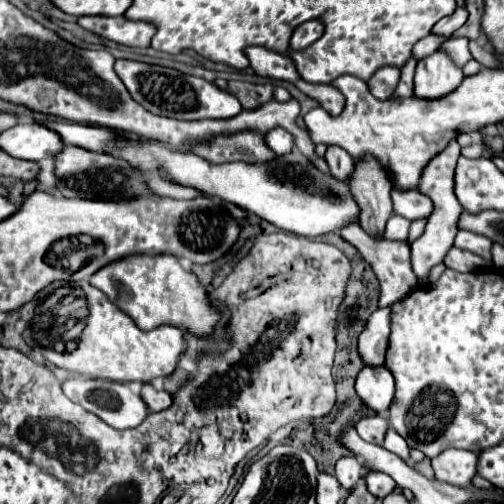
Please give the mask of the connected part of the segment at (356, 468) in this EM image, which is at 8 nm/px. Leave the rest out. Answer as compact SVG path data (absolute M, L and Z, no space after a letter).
M343 456L335 466L335 476L345 490L351 490L361 478L361 464L355 456Z

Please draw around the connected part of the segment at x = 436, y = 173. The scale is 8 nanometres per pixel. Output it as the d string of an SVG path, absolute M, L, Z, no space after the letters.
M455 138L455 142L451 142L451 146L447 146L447 150L439 152L439 156L435 156L423 168L421 182L417 186L417 190L423 190L423 194L427 194L433 202L433 212L429 216L425 232L415 242L411 242L411 262L413 262L413 270L419 278L419 284L425 284L427 272L435 264L443 262L443 258L449 252L449 248L453 246L453 240L455 240L455 234L457 234L457 222L459 222L459 214L463 212L463 208L461 208L461 204L457 202L457 198L453 194L453 170L455 170L459 154L461 154L461 146Z

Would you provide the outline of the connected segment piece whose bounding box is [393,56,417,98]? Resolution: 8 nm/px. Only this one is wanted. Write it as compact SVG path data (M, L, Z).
M411 56L405 66L401 66L401 80L399 80L399 86L395 90L393 96L397 98L405 98L405 96L413 96L413 72L415 72L415 58Z

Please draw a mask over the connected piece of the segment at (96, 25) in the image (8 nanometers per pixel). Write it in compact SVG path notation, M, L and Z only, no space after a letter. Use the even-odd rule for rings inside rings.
M124 15L117 17L82 16L77 22L93 34L99 34L103 38L109 38L125 46L147 48L155 34L155 26L151 26L151 22L131 22Z

